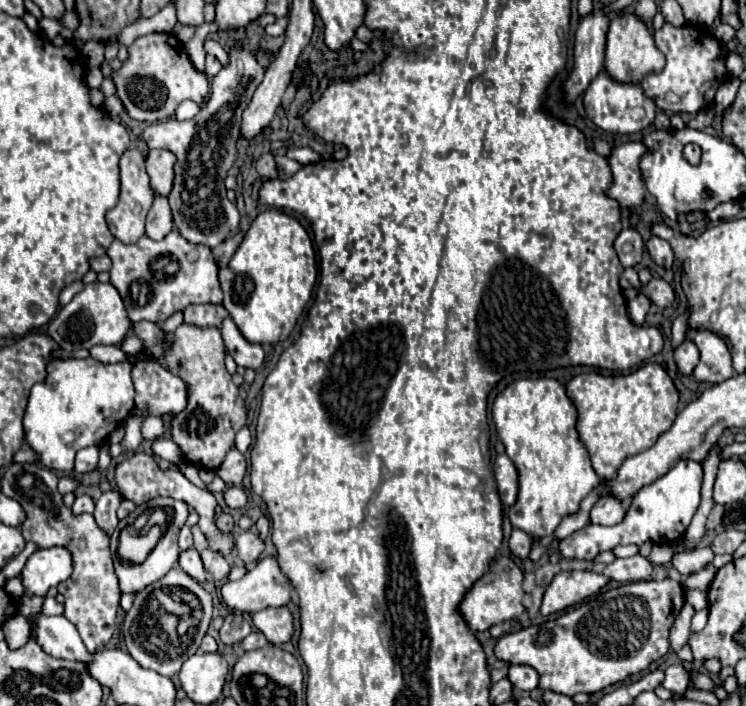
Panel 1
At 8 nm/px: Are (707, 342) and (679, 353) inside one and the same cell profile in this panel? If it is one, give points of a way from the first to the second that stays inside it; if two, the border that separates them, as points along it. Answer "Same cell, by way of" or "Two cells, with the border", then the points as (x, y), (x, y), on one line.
Two cells, with the border (689, 337), (700, 351), (700, 361), (692, 375)

